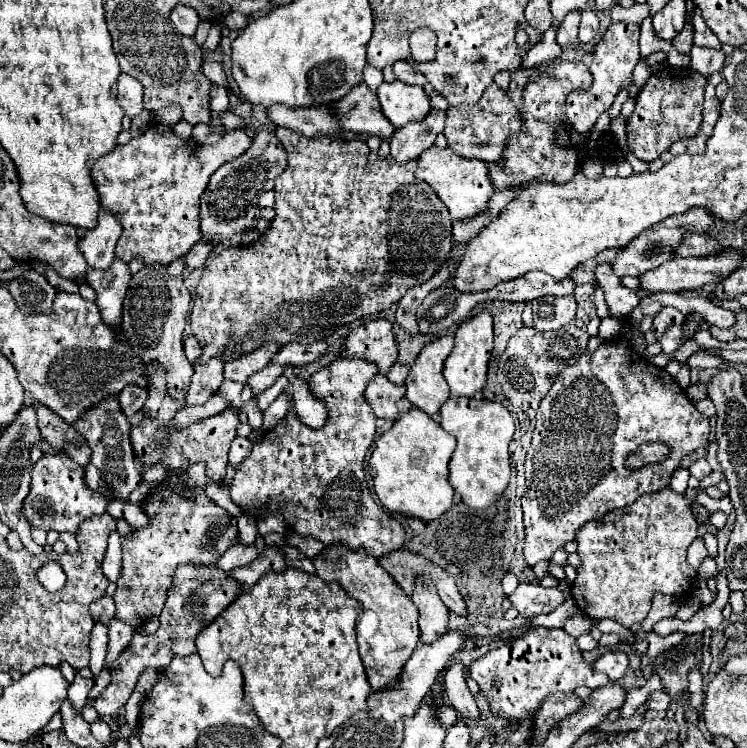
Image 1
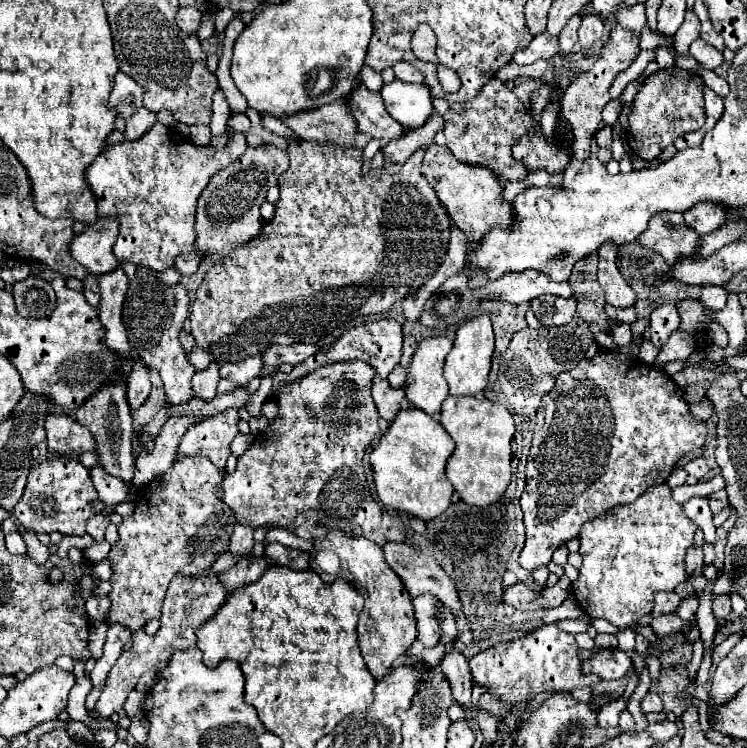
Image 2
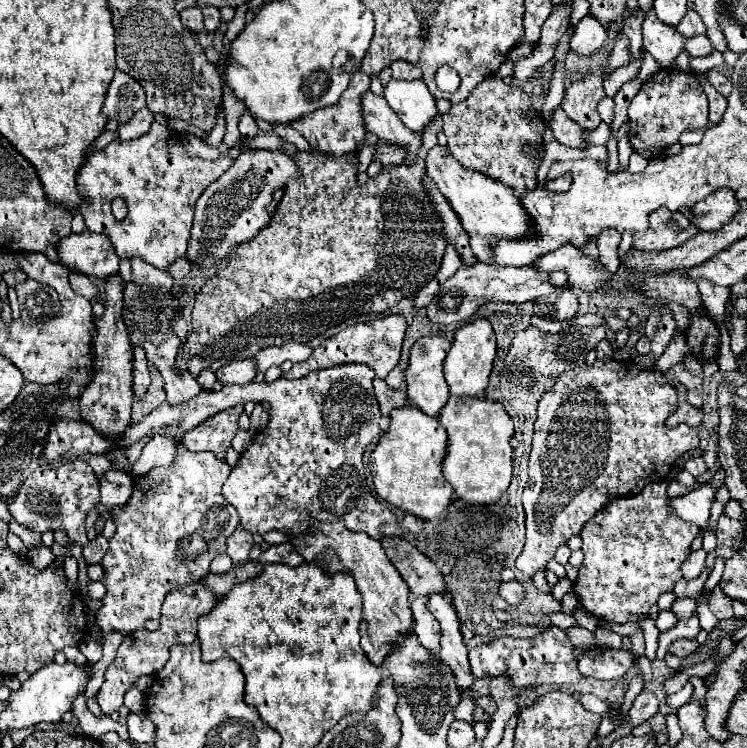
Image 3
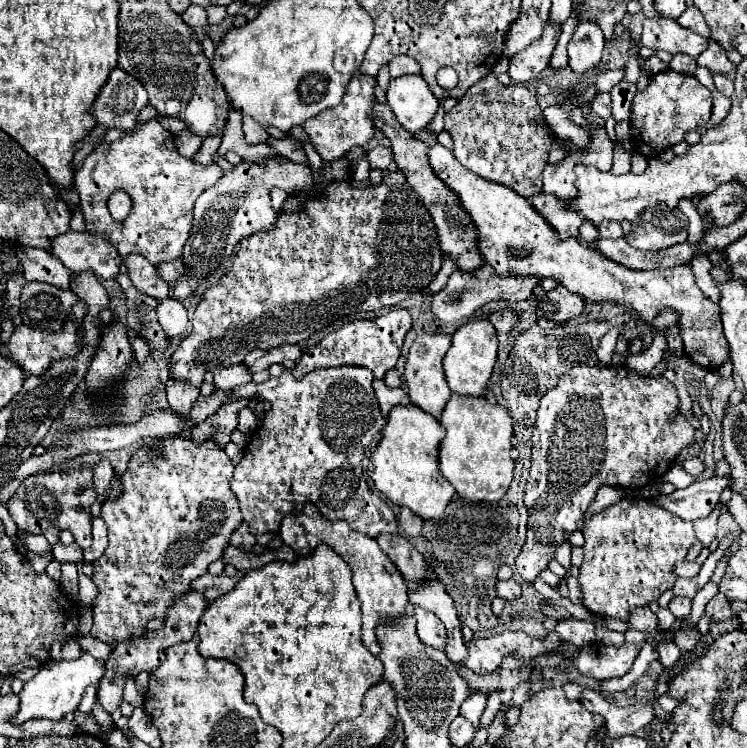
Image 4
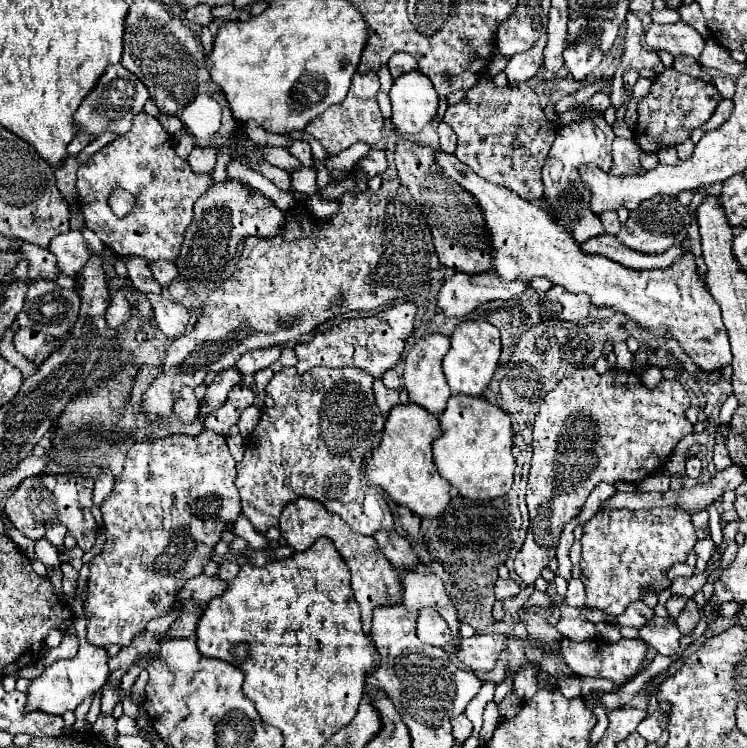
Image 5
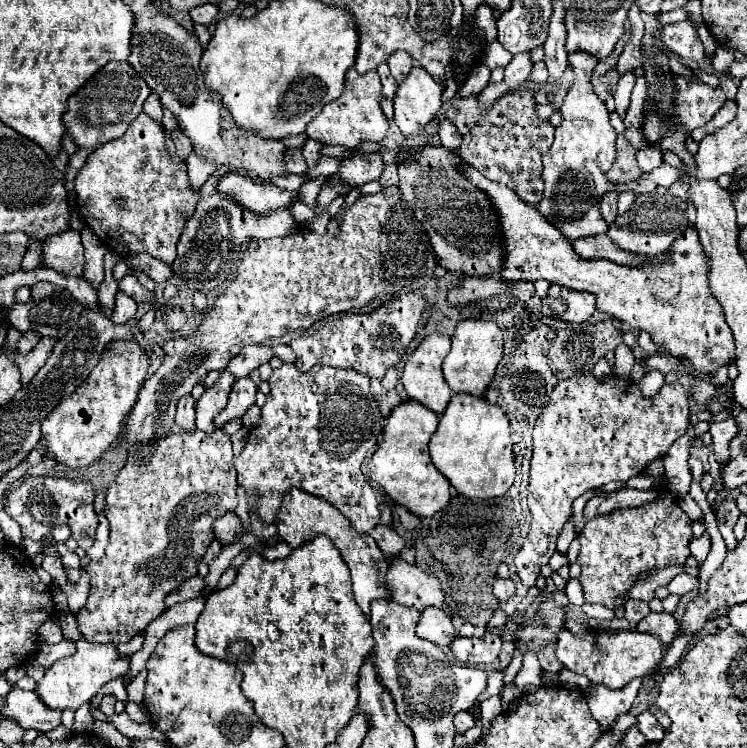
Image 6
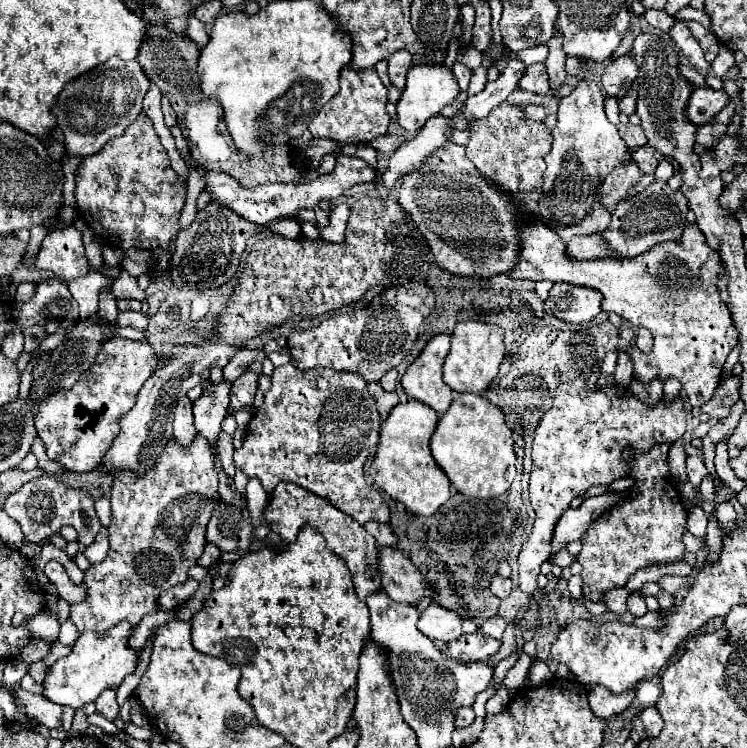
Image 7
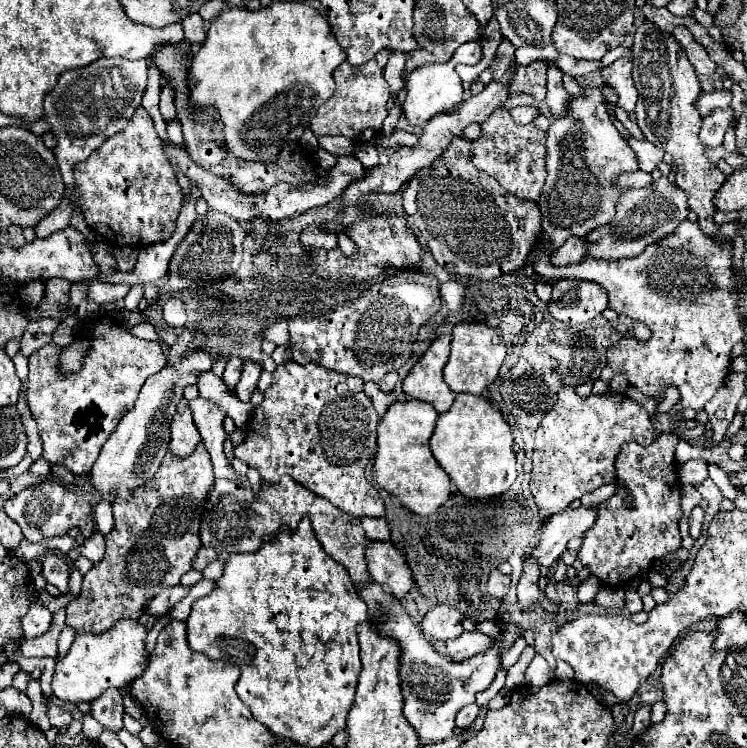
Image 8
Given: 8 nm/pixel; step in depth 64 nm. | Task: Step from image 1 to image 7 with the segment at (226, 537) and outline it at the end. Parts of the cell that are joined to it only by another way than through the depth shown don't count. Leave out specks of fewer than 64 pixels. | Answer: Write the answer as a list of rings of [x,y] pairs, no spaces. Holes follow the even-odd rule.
[[[220,432],[216,452],[214,456],[212,444],[200,434],[188,446],[170,438],[146,474],[132,470],[116,474],[110,488],[112,522],[108,556],[84,572],[88,596],[70,608],[70,618],[78,630],[106,632],[122,620],[128,620],[136,628],[146,614],[156,610],[156,600],[164,590],[188,580],[190,566],[198,562],[208,544],[204,528],[218,504],[220,478],[216,460],[230,484],[236,474],[232,436]]]

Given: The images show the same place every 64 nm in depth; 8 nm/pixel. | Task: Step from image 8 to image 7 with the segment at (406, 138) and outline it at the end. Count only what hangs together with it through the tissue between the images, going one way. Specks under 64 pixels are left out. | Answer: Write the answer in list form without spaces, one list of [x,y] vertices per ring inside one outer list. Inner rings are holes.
[[[380,136],[373,140],[370,145],[378,152],[378,153],[386,153],[390,154],[392,150],[396,150],[402,142],[406,142],[404,138],[400,138],[400,136]]]

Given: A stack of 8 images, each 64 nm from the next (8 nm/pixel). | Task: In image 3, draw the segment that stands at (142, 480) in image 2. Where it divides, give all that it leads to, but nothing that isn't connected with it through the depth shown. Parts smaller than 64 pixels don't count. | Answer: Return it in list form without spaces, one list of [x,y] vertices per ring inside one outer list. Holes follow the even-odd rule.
[[[154,436],[142,450],[140,458],[132,466],[132,478],[136,476],[146,476],[152,468],[158,466],[168,466],[174,460],[176,454],[176,444],[182,440],[182,436]]]

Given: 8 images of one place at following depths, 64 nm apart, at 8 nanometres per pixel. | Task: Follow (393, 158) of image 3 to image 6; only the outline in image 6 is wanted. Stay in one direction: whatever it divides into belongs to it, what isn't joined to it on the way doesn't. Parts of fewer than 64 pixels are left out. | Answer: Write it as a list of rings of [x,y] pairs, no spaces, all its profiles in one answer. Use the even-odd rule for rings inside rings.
[[[378,152],[364,154],[364,156],[350,156],[350,158],[342,160],[340,172],[336,176],[330,176],[330,182],[340,178],[340,180],[348,182],[350,186],[360,186],[370,180],[378,180],[382,170],[384,170],[384,162]]]

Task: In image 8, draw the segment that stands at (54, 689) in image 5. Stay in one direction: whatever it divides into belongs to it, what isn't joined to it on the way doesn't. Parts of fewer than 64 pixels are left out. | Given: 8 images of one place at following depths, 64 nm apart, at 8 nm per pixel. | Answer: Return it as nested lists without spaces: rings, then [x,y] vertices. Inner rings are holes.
[[[120,620],[102,636],[76,636],[70,652],[56,662],[52,676],[52,696],[68,702],[92,702],[108,688],[120,688],[130,680],[138,678],[148,664],[148,654],[144,650],[146,628],[136,620]]]

